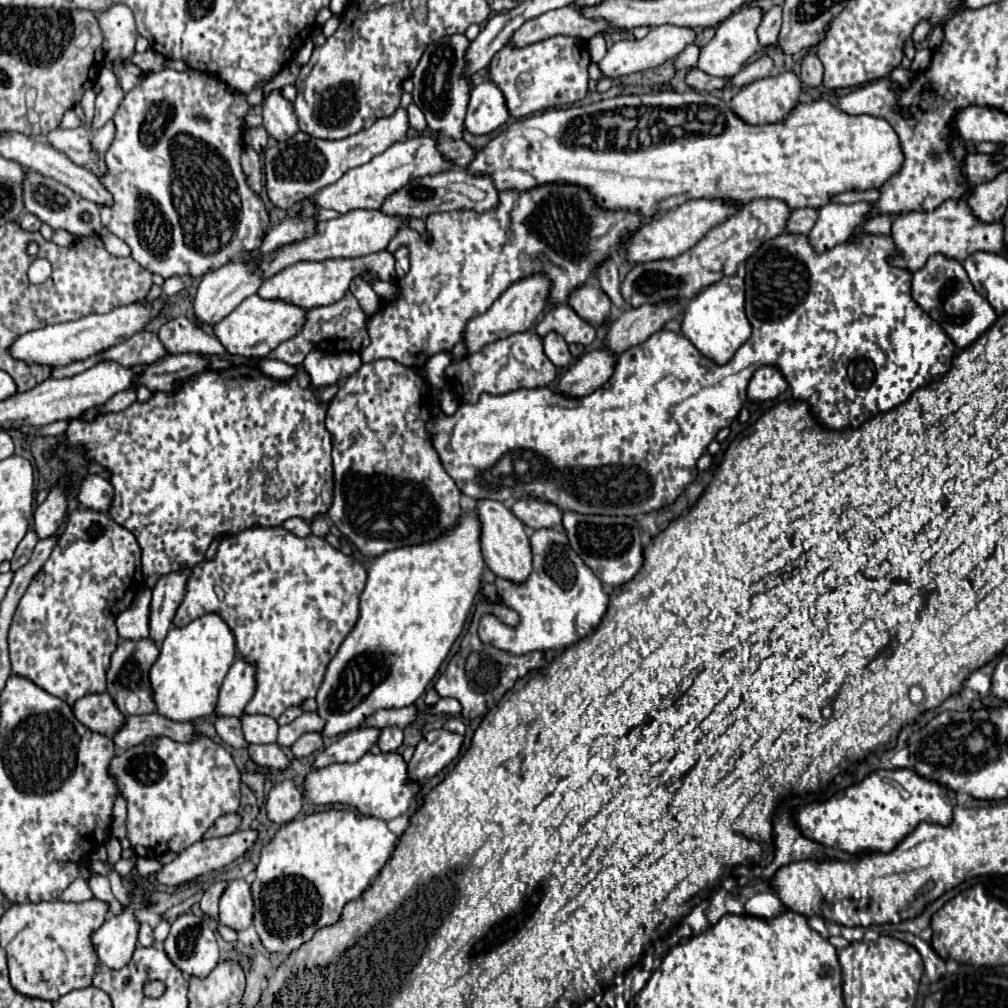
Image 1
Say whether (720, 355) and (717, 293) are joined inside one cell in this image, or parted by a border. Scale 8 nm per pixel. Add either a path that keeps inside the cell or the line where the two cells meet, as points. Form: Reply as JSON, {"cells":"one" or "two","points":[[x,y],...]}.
{"cells":"one","points":[[717,324]]}

